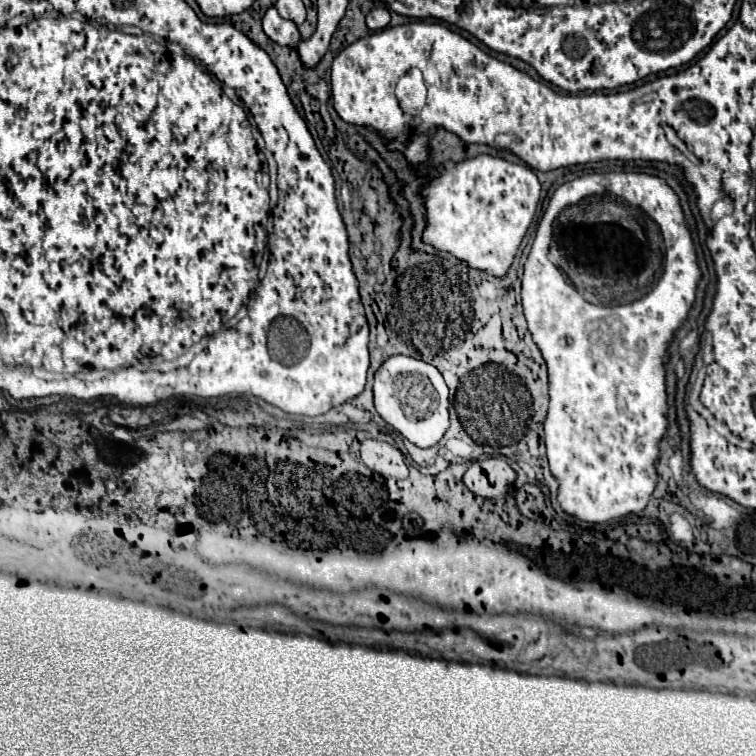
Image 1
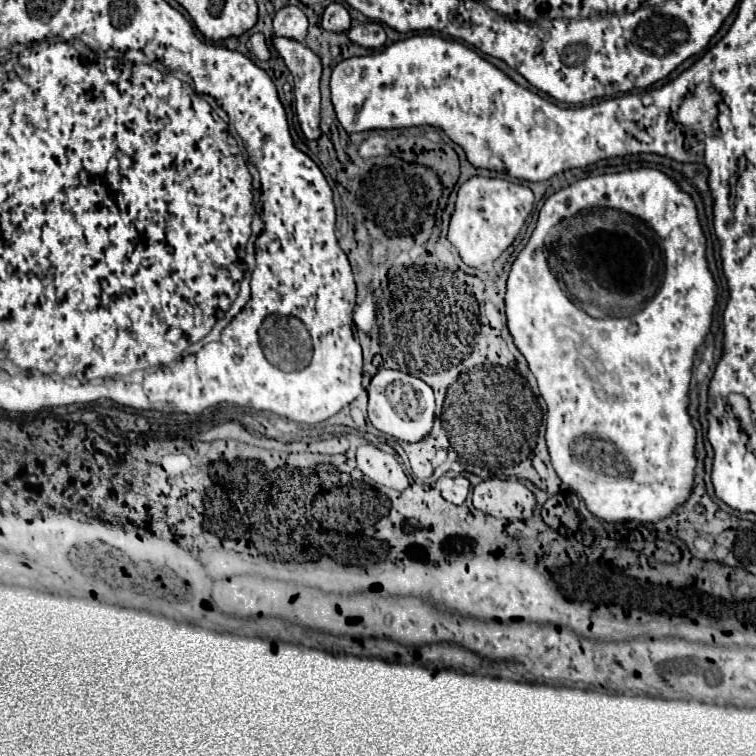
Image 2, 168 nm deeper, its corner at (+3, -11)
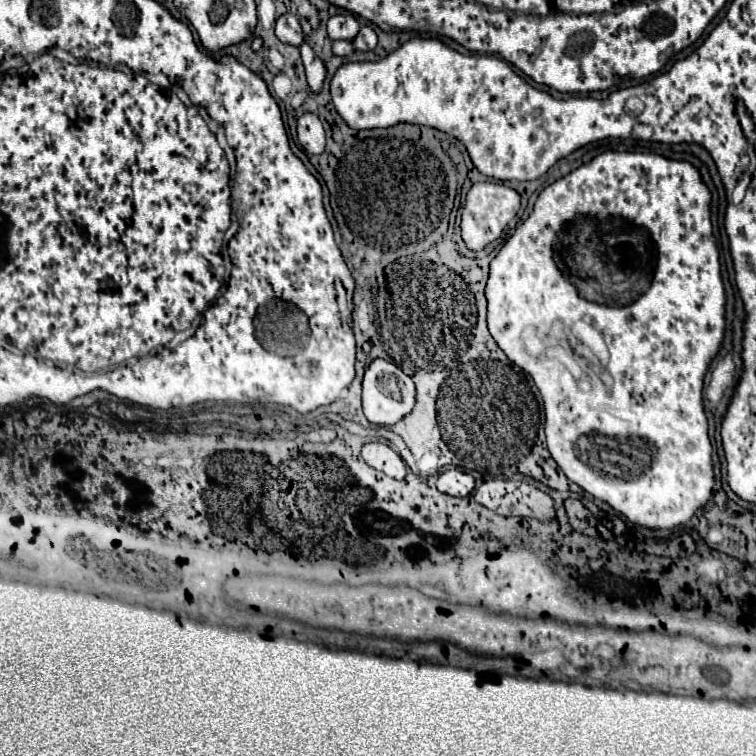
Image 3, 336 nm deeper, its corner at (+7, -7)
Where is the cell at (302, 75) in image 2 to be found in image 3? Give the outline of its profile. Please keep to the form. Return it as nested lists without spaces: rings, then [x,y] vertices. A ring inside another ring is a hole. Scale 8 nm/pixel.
[[[305,112],[297,120],[297,138],[309,154],[321,154],[325,148],[325,130],[313,112]]]

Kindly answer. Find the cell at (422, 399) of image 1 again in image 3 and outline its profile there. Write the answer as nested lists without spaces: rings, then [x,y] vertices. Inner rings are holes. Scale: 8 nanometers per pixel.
[[[373,360],[371,366],[365,372],[363,378],[363,412],[365,418],[371,424],[377,426],[393,426],[399,420],[403,420],[403,416],[407,416],[415,406],[415,384],[413,380],[401,372],[401,368],[397,368],[393,362],[387,360]]]

